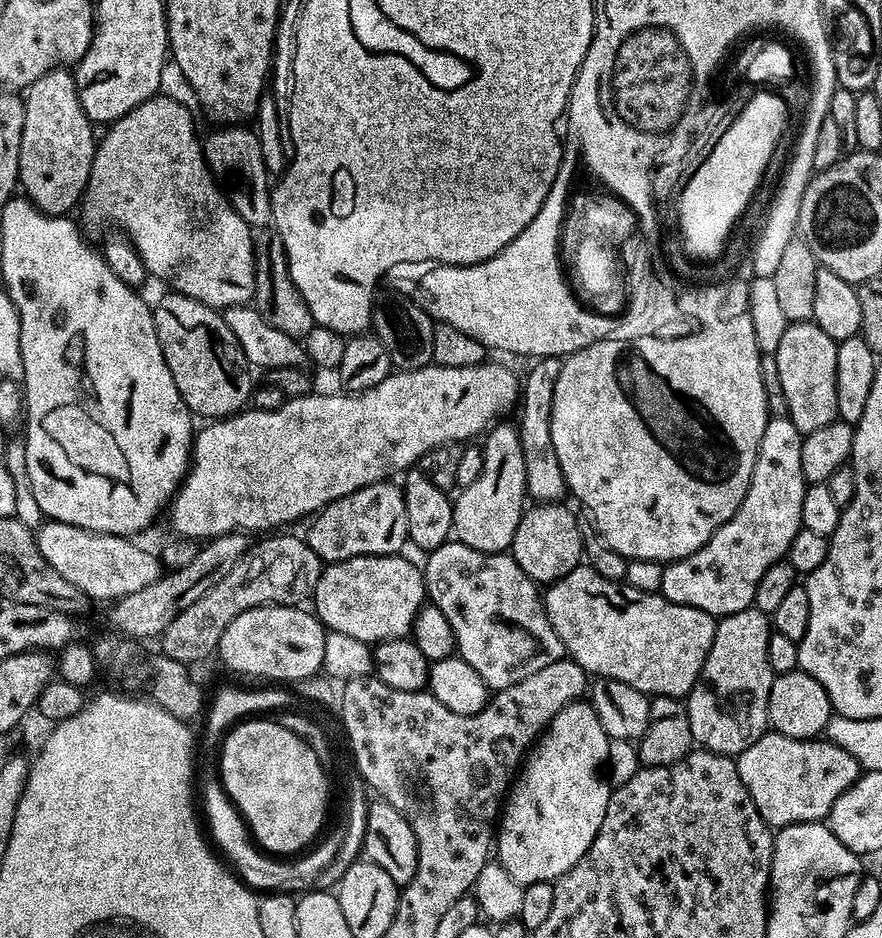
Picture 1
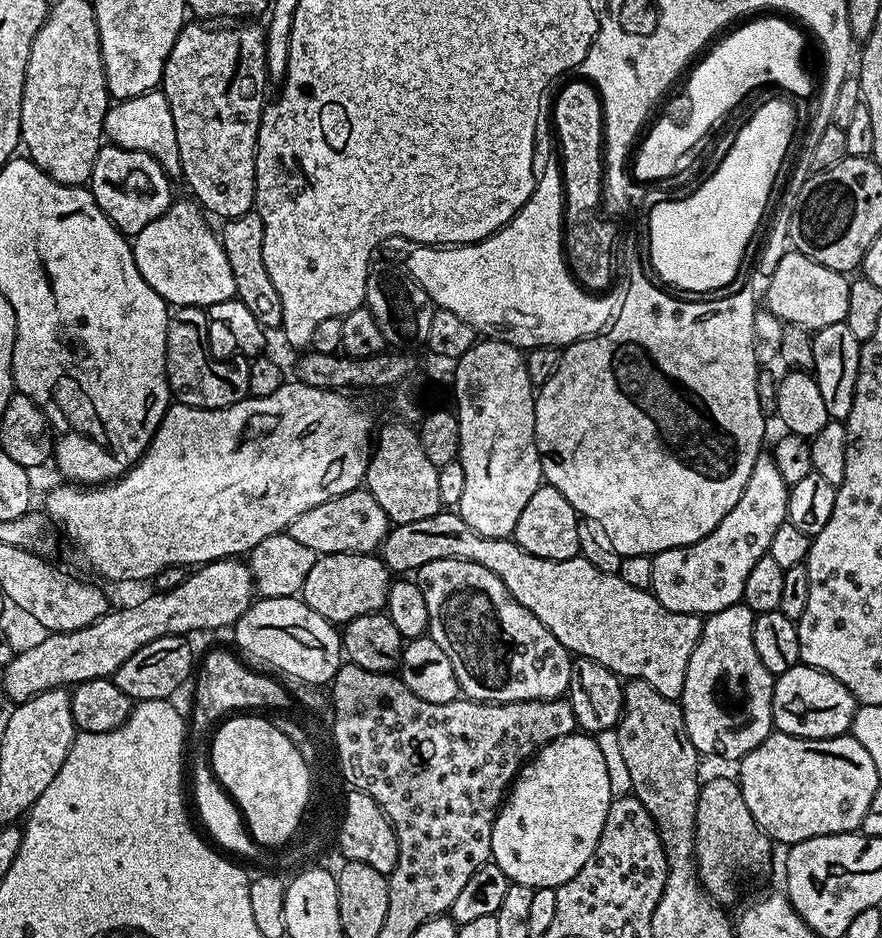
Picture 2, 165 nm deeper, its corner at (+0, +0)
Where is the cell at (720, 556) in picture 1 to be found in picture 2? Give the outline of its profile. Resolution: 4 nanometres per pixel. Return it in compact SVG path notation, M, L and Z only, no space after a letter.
M761 454L754 462L754 470L750 470L742 498L738 498L734 510L718 522L712 533L698 542L662 550L652 557L652 595L666 606L666 610L690 612L701 618L741 603L751 568L757 564L758 558L769 555L774 534L788 519L789 491L790 486L778 470L775 455Z

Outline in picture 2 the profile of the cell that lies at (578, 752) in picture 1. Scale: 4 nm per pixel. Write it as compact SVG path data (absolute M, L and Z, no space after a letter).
M577 730L569 736L551 740L521 767L506 799L501 803L500 811L496 813L490 834L491 863L496 864L511 883L530 886L533 890L559 888L570 882L570 878L586 866L586 858L594 854L594 846L598 846L598 838L613 799L610 778L606 775L606 761L602 758L602 750L598 750L595 735Z

